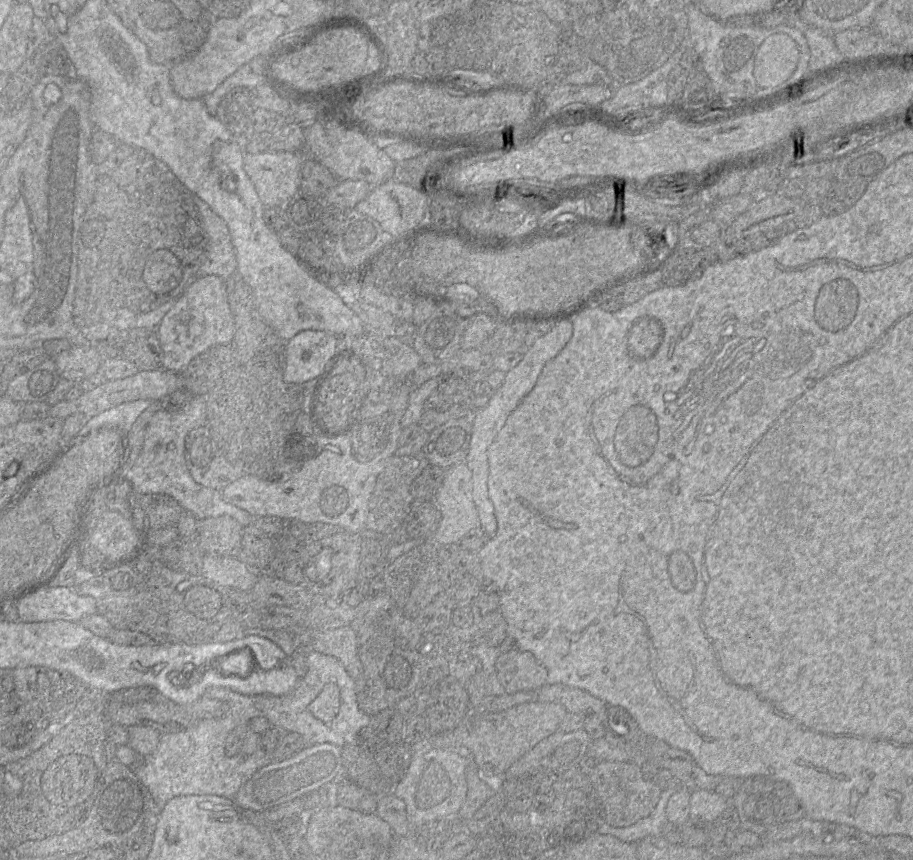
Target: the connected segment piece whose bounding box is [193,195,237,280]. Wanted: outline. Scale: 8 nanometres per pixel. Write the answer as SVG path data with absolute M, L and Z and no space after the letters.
M193 195L193 200L202 215L208 238L206 258L198 270L198 277L217 275L226 280L237 272L236 252L228 225L199 196Z

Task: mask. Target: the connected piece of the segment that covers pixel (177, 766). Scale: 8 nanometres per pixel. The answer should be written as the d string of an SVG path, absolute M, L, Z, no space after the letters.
M231 717L226 721L220 721L220 719L216 718L206 718L198 721L192 727L187 728L186 730L182 730L180 732L172 732L172 733L162 733L158 746L154 750L153 753L147 755L144 759L144 763L135 771L137 777L141 780L141 782L147 787L150 794L152 795L155 803L158 807L163 808L165 804L174 797L178 796L186 796L186 795L217 795L222 796L228 799L234 799L240 788L251 779L251 777L262 767L267 766L273 761L272 753L265 752L262 749L258 749L255 753L247 756L247 755L236 755L236 756L227 756L225 752L225 744L227 736L238 726L248 725L245 724L245 717Z

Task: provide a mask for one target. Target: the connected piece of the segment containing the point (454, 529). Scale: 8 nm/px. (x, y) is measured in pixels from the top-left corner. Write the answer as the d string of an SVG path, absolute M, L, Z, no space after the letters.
M466 462L457 463L445 469L443 483L434 497L434 503L441 513L441 519L432 540L439 546L459 544L472 529L480 526L480 520L472 494L472 472Z

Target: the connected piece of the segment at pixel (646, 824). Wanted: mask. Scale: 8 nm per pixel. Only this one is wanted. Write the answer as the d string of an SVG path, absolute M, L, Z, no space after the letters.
M681 784L677 787L671 787L662 791L661 798L659 799L653 811L642 820L628 827L612 827L604 823L597 830L597 834L611 835L626 843L636 843L647 836L661 836L663 828L668 821L666 815L666 805L670 796L680 788Z

